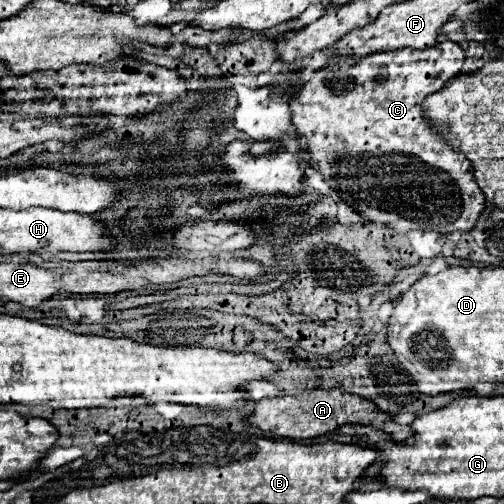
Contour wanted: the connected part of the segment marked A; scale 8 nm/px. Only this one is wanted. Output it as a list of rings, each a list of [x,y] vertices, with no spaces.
[[[318,388],[318,390],[307,390],[306,394],[298,398],[286,396],[286,398],[258,400],[254,414],[248,418],[248,424],[264,430],[270,436],[306,440],[336,432],[344,424],[372,424],[374,416],[378,416],[378,408],[374,412],[374,404],[370,400],[360,398],[358,394],[342,392],[340,388],[332,390]]]

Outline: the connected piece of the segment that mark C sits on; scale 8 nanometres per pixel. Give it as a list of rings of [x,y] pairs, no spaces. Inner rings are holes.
[[[444,40],[432,48],[426,48],[426,50],[412,50],[412,48],[402,48],[400,52],[380,52],[376,56],[366,56],[364,60],[360,60],[358,64],[354,64],[352,60],[338,60],[336,64],[332,64],[330,68],[324,68],[324,70],[318,70],[314,72],[314,78],[304,84],[300,88],[300,92],[290,98],[290,112],[294,114],[292,116],[292,124],[296,128],[296,132],[300,134],[300,138],[306,140],[308,144],[308,154],[310,158],[316,162],[320,174],[324,176],[324,180],[348,202],[352,204],[352,208],[356,208],[368,222],[374,222],[374,224],[388,224],[390,228],[394,228],[396,232],[408,232],[408,230],[424,230],[424,228],[430,228],[430,230],[438,230],[438,232],[468,232],[474,228],[474,224],[478,222],[480,214],[484,212],[484,206],[486,206],[486,198],[482,194],[482,190],[478,188],[476,180],[474,180],[474,170],[472,170],[472,162],[460,154],[460,150],[454,150],[436,130],[436,126],[428,124],[428,120],[424,120],[424,108],[422,108],[422,102],[426,96],[438,92],[450,78],[458,76],[460,70],[462,70],[462,64],[464,64],[464,50],[450,42],[450,40]],[[376,66],[386,66],[386,76],[380,78],[380,70]]]

